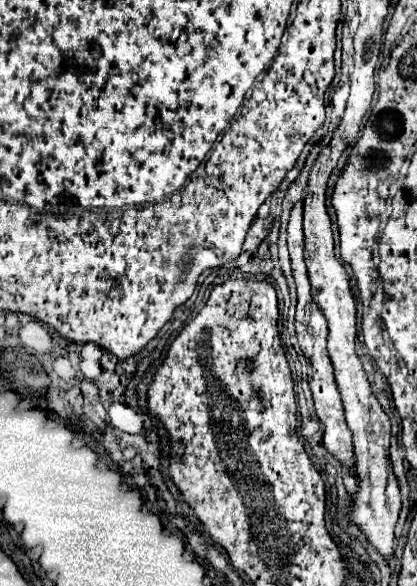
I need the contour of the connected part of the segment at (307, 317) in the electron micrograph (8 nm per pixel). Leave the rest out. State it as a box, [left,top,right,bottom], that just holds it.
[288,201,354,473]

